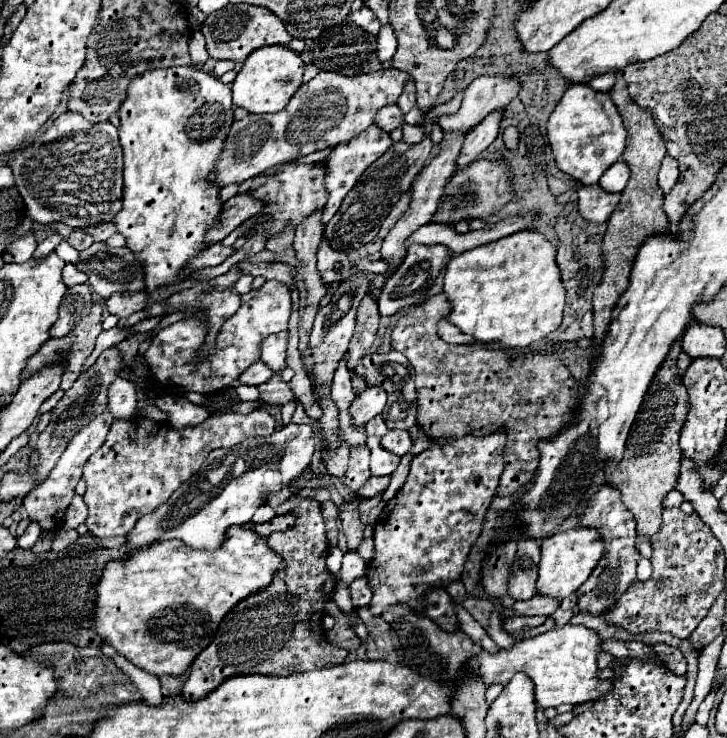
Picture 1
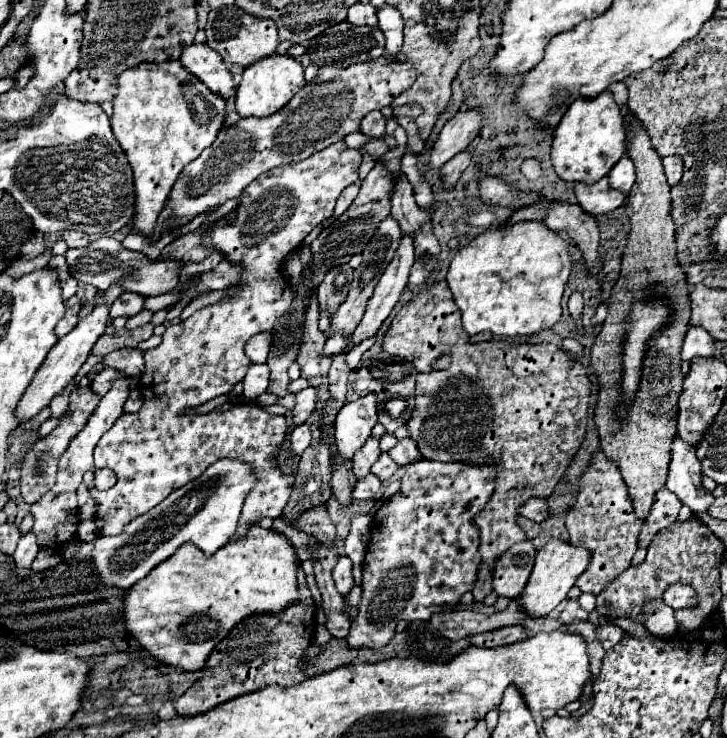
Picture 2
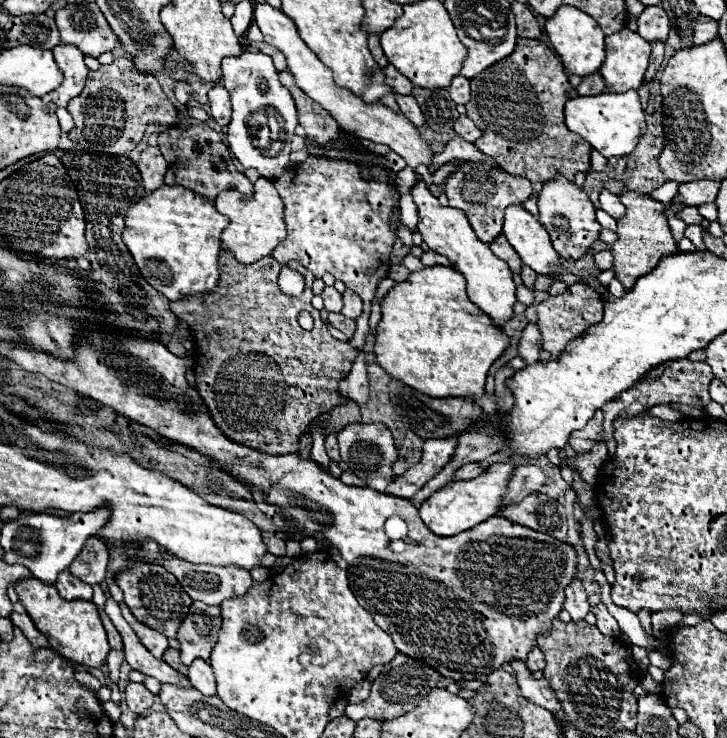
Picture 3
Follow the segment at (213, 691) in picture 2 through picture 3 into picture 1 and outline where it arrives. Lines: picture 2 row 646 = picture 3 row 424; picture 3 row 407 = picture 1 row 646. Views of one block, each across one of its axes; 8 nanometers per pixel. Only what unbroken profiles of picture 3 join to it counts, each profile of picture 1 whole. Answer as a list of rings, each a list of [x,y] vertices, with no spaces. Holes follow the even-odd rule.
[[[302,498],[292,514],[296,516],[294,528],[286,532],[272,532],[272,536],[268,536],[268,548],[276,550],[276,554],[284,560],[284,570],[272,578],[268,588],[246,596],[240,604],[236,604],[236,608],[232,608],[232,612],[228,612],[228,616],[224,616],[212,644],[204,648],[190,666],[190,676],[182,690],[186,700],[204,698],[230,676],[286,676],[292,672],[306,672],[346,662],[348,652],[332,646],[322,628],[322,616],[326,612],[324,606],[332,600],[336,590],[336,578],[326,568],[330,548],[322,508],[314,498]]]

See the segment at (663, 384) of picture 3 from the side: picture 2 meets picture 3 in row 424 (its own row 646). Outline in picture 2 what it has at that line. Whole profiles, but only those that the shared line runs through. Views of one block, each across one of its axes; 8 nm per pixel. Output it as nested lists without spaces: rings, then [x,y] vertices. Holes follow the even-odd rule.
[[[610,622],[596,628],[596,638],[598,638],[600,644],[604,646],[604,650],[610,650],[614,644],[618,644],[622,636],[624,636],[624,632],[622,632],[618,626],[610,624]]]

